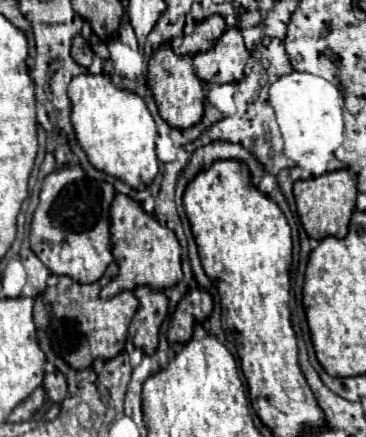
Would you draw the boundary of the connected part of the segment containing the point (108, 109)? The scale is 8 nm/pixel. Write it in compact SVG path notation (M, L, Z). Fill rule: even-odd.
M105 74L75 76L67 94L71 100L71 124L75 138L91 166L121 180L133 190L145 190L159 172L159 160L155 154L157 128L143 98L115 88Z

